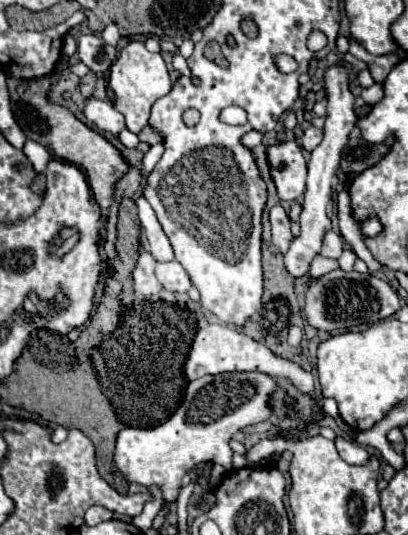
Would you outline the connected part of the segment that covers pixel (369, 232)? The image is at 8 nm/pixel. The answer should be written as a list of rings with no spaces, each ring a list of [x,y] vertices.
[[[369,215],[369,219],[365,219],[365,221],[357,221],[357,227],[359,227],[361,237],[369,237],[369,239],[377,237],[383,231],[381,221],[375,215]]]

